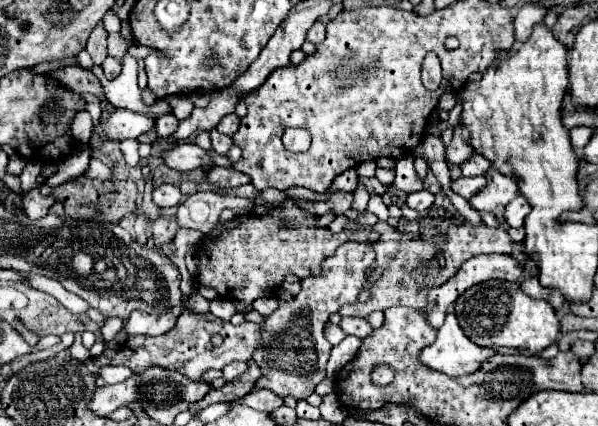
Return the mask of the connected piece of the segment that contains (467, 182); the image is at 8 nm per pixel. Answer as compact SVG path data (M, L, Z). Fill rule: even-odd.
M476 176L476 178L458 178L452 182L452 192L460 194L462 198L472 198L486 186L486 176Z

